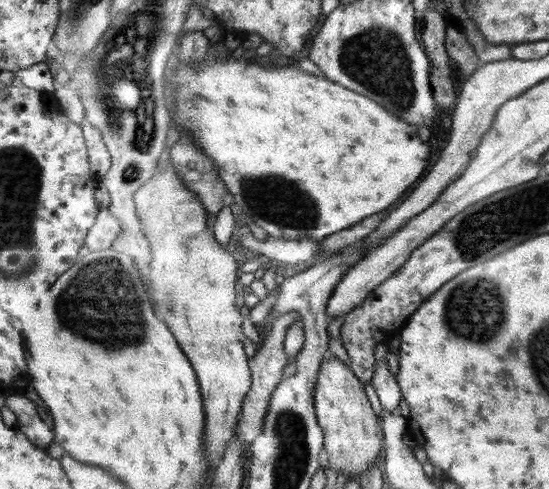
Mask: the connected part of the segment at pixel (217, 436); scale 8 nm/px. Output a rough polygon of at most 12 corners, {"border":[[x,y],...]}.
{"border":[[171,162],[136,191],[148,283],[213,471],[251,388],[238,263]]}

